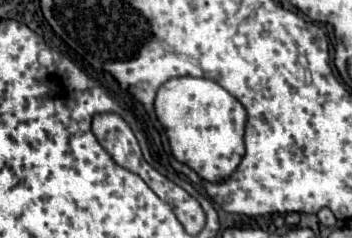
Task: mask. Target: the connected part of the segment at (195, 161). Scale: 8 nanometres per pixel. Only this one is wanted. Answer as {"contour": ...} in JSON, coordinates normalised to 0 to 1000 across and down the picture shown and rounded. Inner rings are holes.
{"contour":[[[486,328],[440,403],[440,471],[474,571],[486,571],[491,655],[548,706],[582,756],[651,748],[696,655],[696,454],[634,361],[594,328]]]}

